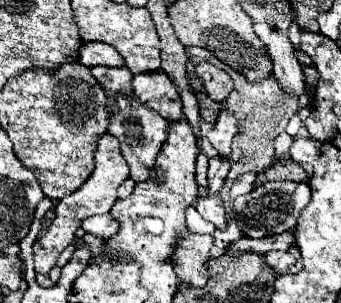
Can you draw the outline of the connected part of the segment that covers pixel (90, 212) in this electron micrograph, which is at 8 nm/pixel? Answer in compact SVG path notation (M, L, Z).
M110 134L100 136L96 152L94 152L94 160L96 160L94 172L88 176L88 180L74 194L66 196L62 202L58 202L58 206L54 210L56 218L54 218L52 226L42 236L42 240L34 242L34 268L36 268L38 274L48 274L56 266L58 254L62 254L62 250L72 244L72 240L76 238L76 232L78 232L84 218L110 212L110 208L116 200L116 194L118 194L116 192L118 186L128 178L130 170L128 170L126 160L120 154L119 141L114 136L110 136Z

